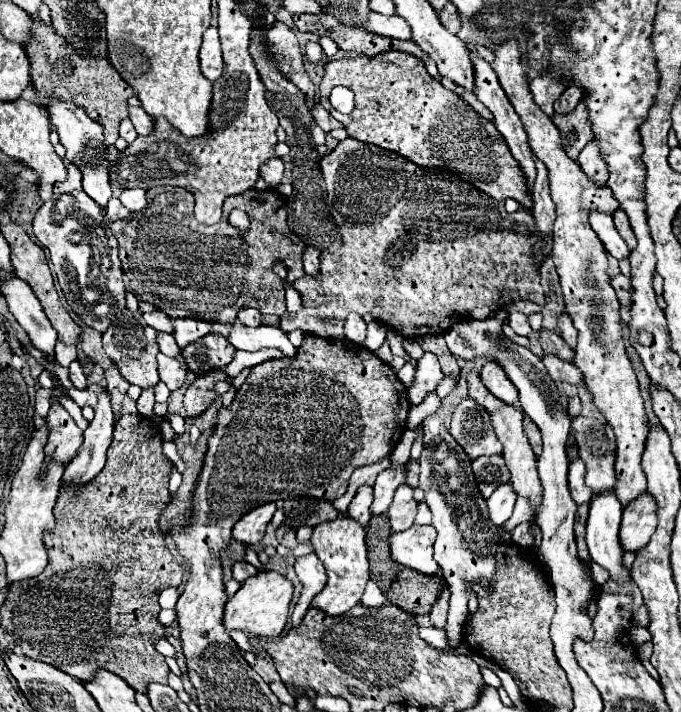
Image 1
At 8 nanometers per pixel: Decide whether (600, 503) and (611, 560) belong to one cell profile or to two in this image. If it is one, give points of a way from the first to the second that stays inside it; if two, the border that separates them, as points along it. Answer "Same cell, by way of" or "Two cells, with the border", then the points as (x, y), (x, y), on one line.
Same cell, by way of (606, 533)

